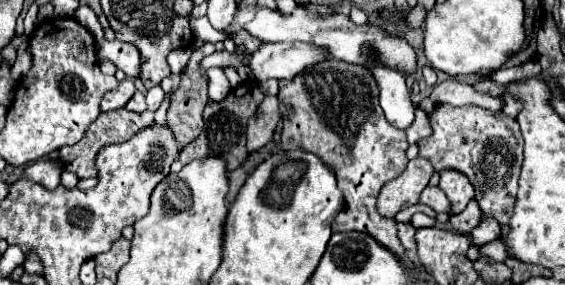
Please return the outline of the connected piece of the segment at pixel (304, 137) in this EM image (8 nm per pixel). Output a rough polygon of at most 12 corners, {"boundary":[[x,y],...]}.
{"boundary":[[339,59],[279,83],[281,149],[337,177],[333,231],[365,231],[411,261],[379,189],[407,139],[371,71]]}

